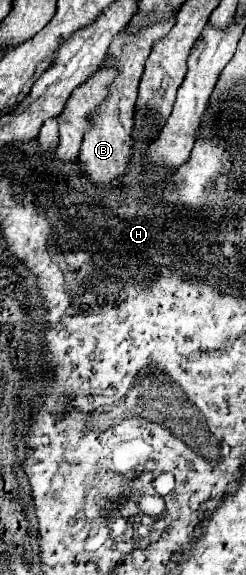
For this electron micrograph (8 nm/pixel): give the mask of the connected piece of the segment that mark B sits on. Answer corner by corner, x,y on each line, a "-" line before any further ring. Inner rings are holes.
170,16
168,20
160,20
152,26
138,28
136,32
132,32
132,30
128,30
128,26
124,26
116,34
116,40
112,40
106,58
110,56
116,62
118,76
110,84
106,100
94,112
88,114
90,128
86,130
82,146
80,146
80,164
94,182
110,184
114,178
124,174
124,170
130,162
130,152
132,152
132,138
130,138
132,116
134,116
134,102
138,96
138,82
140,82
142,70
144,70
144,60
148,58
152,44
156,40
160,40
162,36
166,36
172,30
174,22
176,22
176,16

